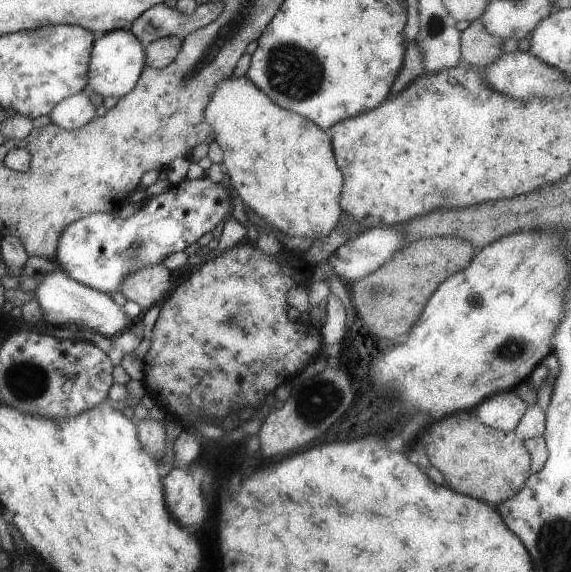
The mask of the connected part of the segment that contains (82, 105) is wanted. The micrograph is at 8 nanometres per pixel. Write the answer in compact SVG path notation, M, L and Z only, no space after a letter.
M82 91L60 101L49 117L52 124L62 129L75 130L97 116L96 108L89 98L89 93Z

